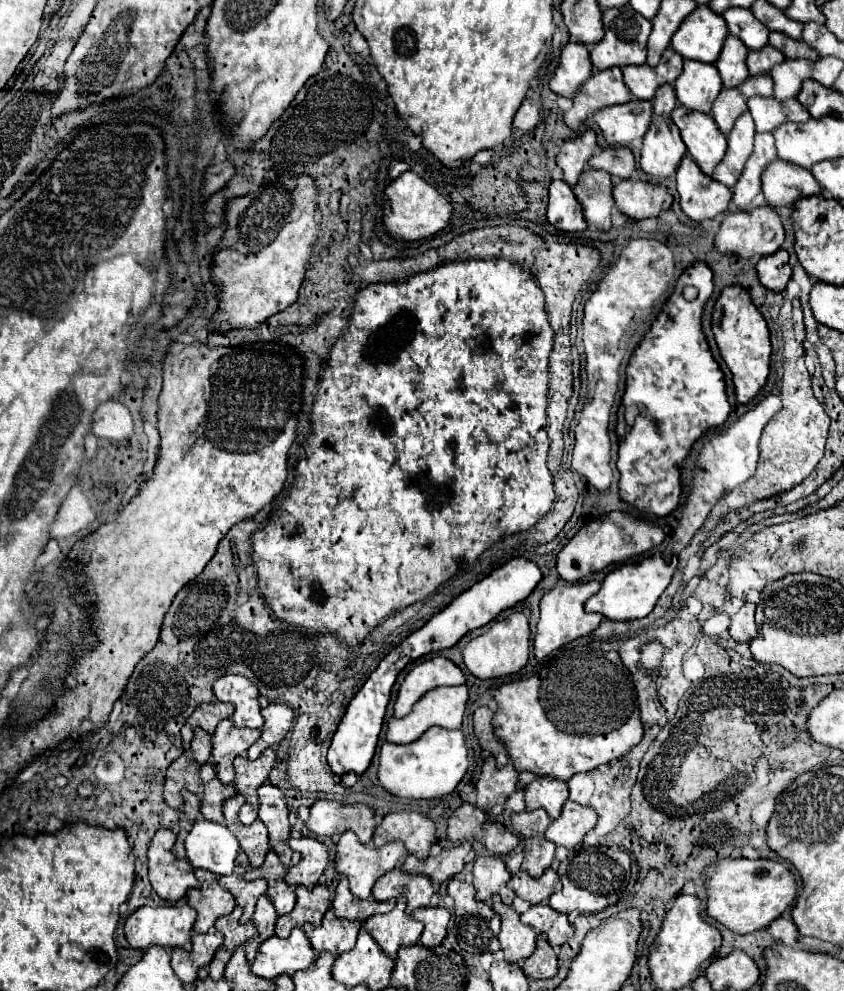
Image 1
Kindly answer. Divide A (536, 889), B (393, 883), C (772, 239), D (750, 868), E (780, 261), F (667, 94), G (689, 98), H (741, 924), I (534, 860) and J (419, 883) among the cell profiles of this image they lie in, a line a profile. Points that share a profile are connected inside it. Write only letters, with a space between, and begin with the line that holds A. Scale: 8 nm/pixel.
A
B J
C
D H
E
F
G
I

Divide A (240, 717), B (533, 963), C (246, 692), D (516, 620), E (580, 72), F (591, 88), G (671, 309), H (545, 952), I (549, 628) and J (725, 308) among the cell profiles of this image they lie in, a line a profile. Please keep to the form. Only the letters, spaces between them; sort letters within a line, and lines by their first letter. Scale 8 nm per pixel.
A C
B H
D
E
F
G
I
J

